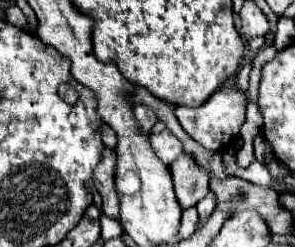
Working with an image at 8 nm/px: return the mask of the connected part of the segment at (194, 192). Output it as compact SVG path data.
M181 153L181 159L175 159L169 167L177 201L183 209L197 205L197 201L209 193L209 169L201 167L191 155Z

